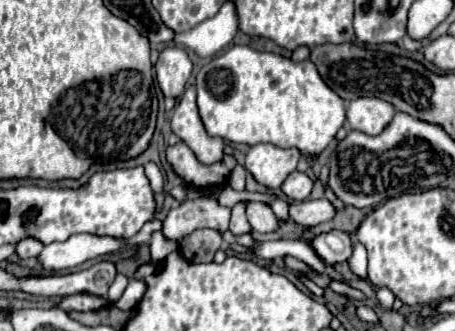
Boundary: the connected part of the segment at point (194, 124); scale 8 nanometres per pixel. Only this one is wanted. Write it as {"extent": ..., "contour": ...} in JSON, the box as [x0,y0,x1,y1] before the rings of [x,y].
{"extent":[171,86,223,164],"contour":[[[189,86],[181,100],[175,106],[173,118],[171,118],[171,130],[193,150],[197,160],[201,164],[215,164],[217,160],[223,158],[223,138],[211,138],[197,112],[195,104],[195,86]]]}

